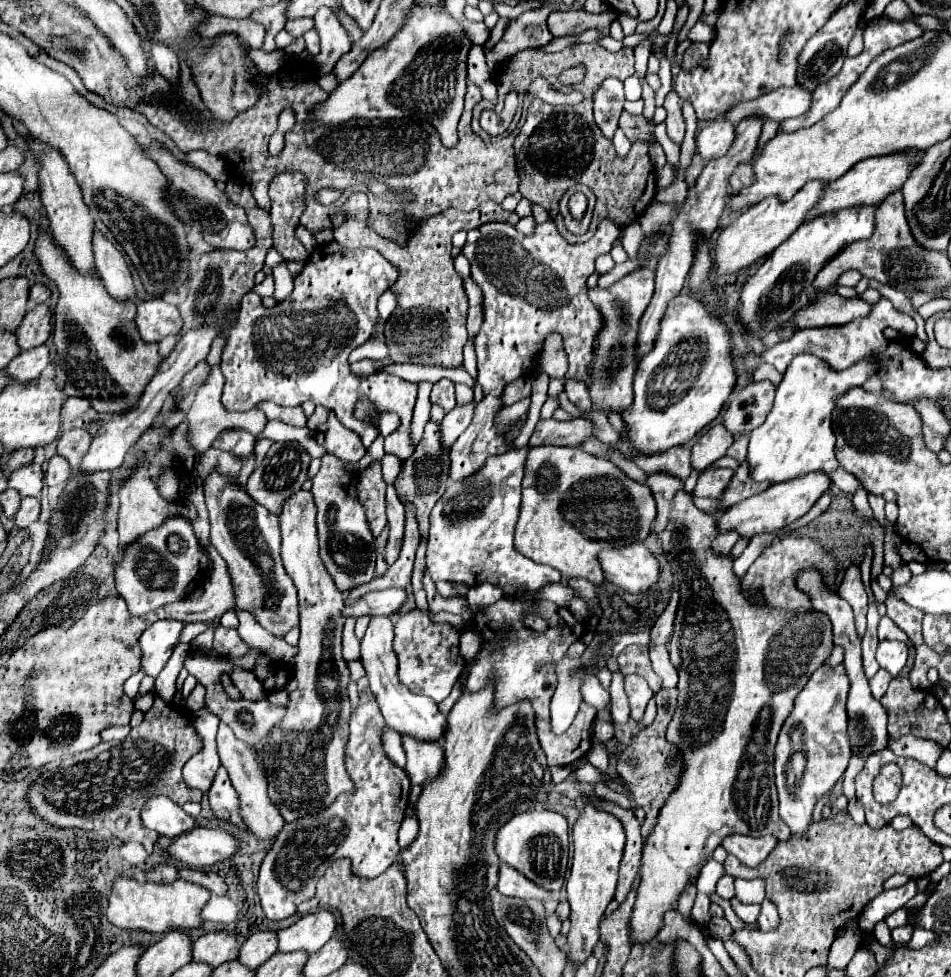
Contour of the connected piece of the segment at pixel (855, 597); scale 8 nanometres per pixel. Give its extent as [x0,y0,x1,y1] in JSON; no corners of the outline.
[838,567,868,637]

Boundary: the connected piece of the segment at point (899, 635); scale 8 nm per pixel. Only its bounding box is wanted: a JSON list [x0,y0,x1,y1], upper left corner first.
[878,617,908,643]

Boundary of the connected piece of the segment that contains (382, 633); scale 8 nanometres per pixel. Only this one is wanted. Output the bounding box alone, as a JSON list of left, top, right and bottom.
[360,617,446,743]

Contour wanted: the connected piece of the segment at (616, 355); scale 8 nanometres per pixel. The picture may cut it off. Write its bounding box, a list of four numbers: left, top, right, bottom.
[590,265,654,411]

